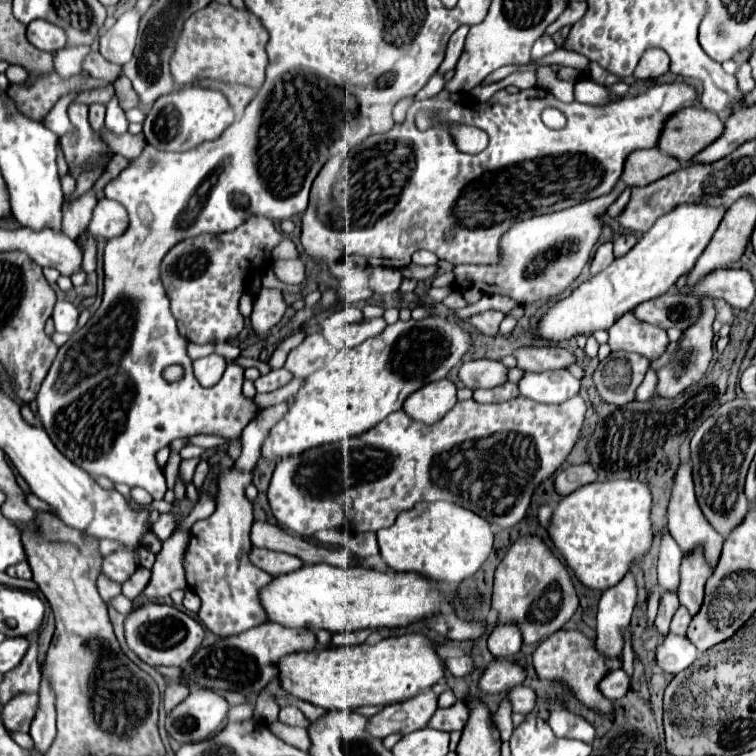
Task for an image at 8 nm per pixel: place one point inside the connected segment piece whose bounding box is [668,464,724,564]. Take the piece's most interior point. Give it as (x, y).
(688, 525)

